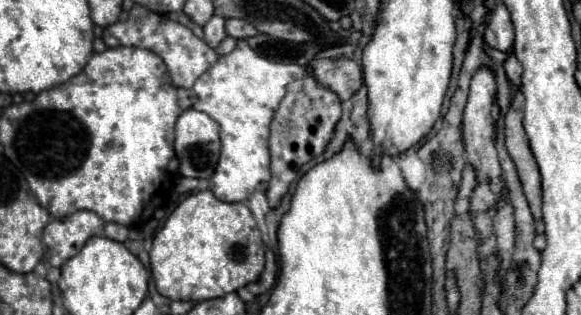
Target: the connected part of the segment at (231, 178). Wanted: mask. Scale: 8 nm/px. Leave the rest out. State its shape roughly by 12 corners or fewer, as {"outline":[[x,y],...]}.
{"outline":[[245,39],[193,85],[221,127],[211,191],[269,187],[269,125],[307,67]]}

